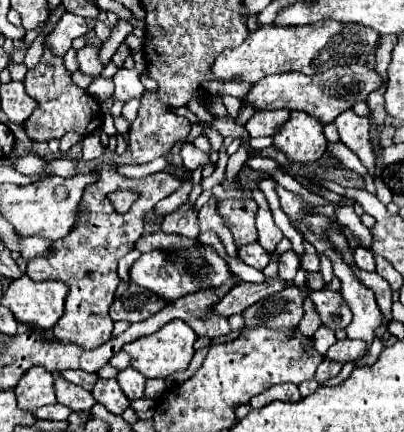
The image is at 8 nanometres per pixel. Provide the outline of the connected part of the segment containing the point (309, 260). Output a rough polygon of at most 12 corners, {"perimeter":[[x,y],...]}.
{"perimeter":[[305,243],[305,255],[301,257],[305,271],[319,271],[319,257]]}

